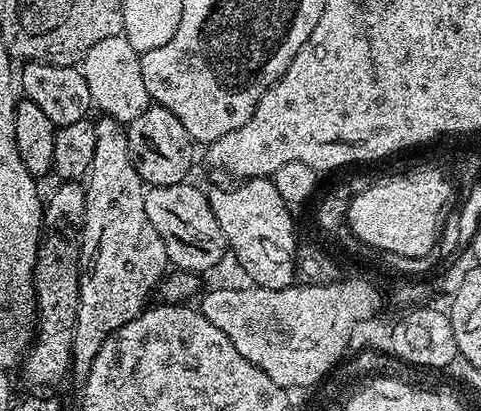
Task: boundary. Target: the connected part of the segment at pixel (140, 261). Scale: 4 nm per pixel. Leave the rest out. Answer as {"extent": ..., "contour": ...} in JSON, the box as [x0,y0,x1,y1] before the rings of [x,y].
{"extent":[71,116,171,384],"contour":[[[108,116],[99,118],[95,122],[95,156],[84,183],[85,227],[79,241],[81,287],[71,374],[81,384],[87,380],[103,344],[123,324],[141,315],[171,266],[159,232],[147,220],[147,187],[139,172],[135,172],[125,126]]]}

